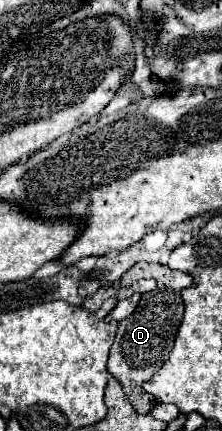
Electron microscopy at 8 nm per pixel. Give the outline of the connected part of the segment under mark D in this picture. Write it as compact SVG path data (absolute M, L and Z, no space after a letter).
M155 289L149 293L141 295L141 301L135 309L133 315L123 319L117 329L115 343L109 351L109 361L107 361L107 371L121 381L125 395L129 401L137 407L141 413L151 411L151 399L143 391L143 381L151 379L159 369L161 363L169 357L181 319L183 319L183 299L177 291L173 289Z

